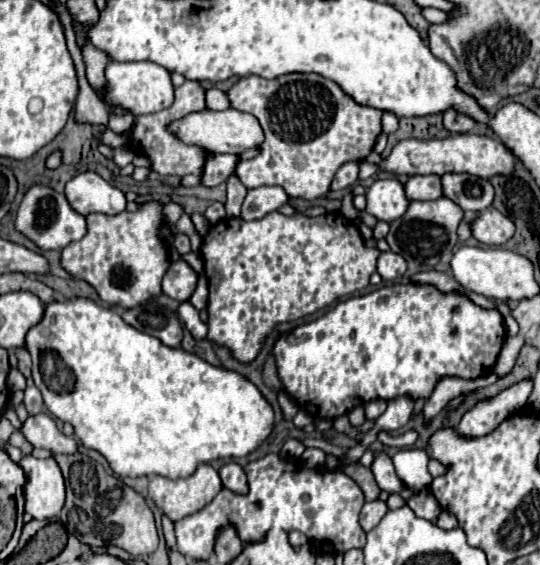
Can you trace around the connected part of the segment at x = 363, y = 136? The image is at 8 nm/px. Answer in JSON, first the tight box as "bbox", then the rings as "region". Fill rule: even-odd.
{"bbox":[228,72,382,198],"region":[[[292,72],[274,80],[246,76],[228,90],[228,98],[232,108],[256,116],[264,130],[258,156],[236,166],[246,188],[282,186],[288,196],[324,198],[338,168],[348,162],[362,162],[382,132],[382,110],[356,104],[336,82],[320,74]]]}

